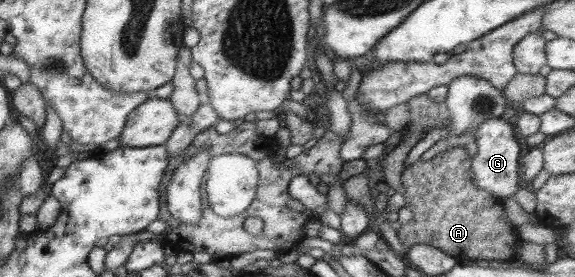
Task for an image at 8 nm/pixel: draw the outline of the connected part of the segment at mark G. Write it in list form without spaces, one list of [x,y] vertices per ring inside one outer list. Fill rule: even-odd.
[[[503,118],[488,119],[483,122],[474,134],[476,135],[476,143],[478,145],[477,156],[472,158],[472,170],[476,175],[477,185],[495,195],[500,199],[513,196],[524,187],[524,183],[520,179],[519,157],[521,157],[521,149],[519,142],[513,132],[513,127],[507,120]]]

